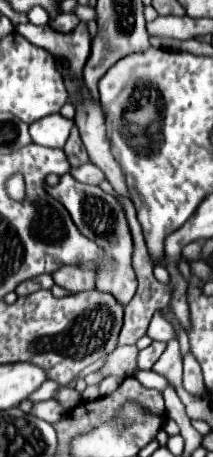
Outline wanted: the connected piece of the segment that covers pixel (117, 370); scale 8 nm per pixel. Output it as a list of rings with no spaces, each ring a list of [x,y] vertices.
[[[118,346],[112,354],[108,354],[106,364],[100,368],[102,376],[118,376],[118,378],[126,378],[136,370],[136,354],[138,348],[136,346]]]

